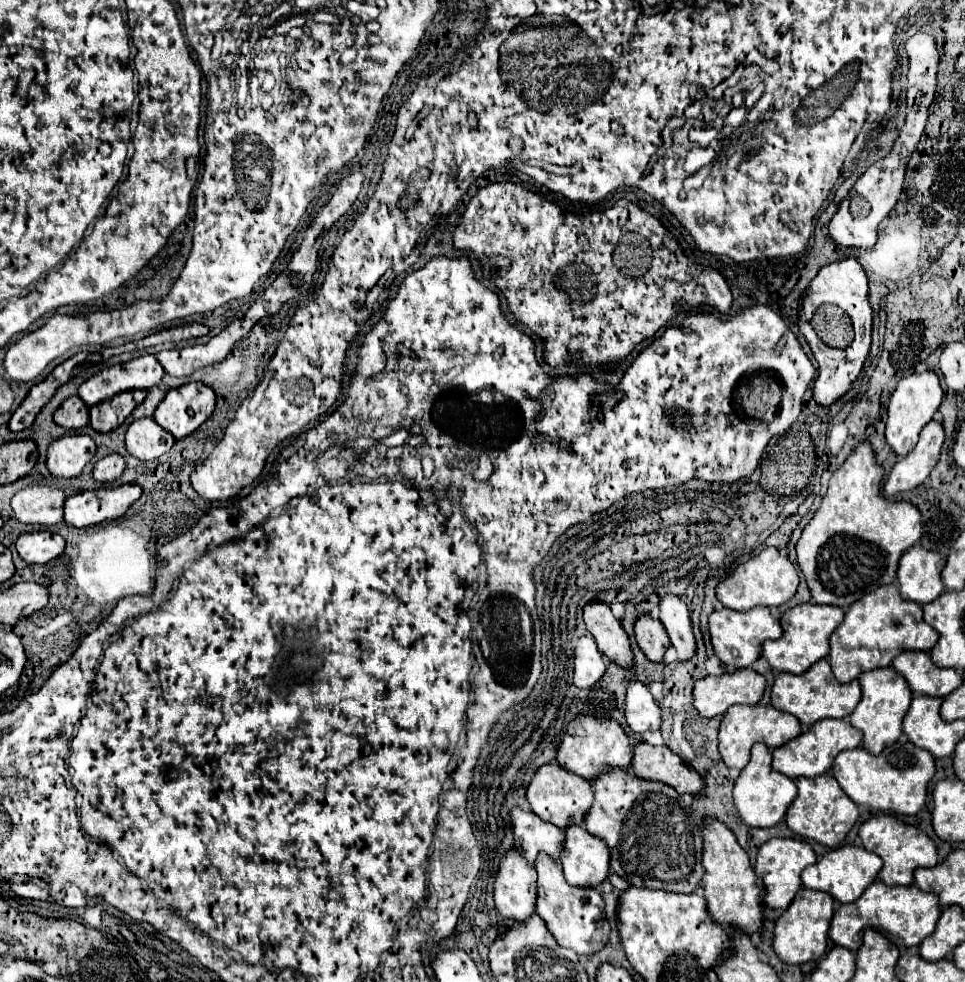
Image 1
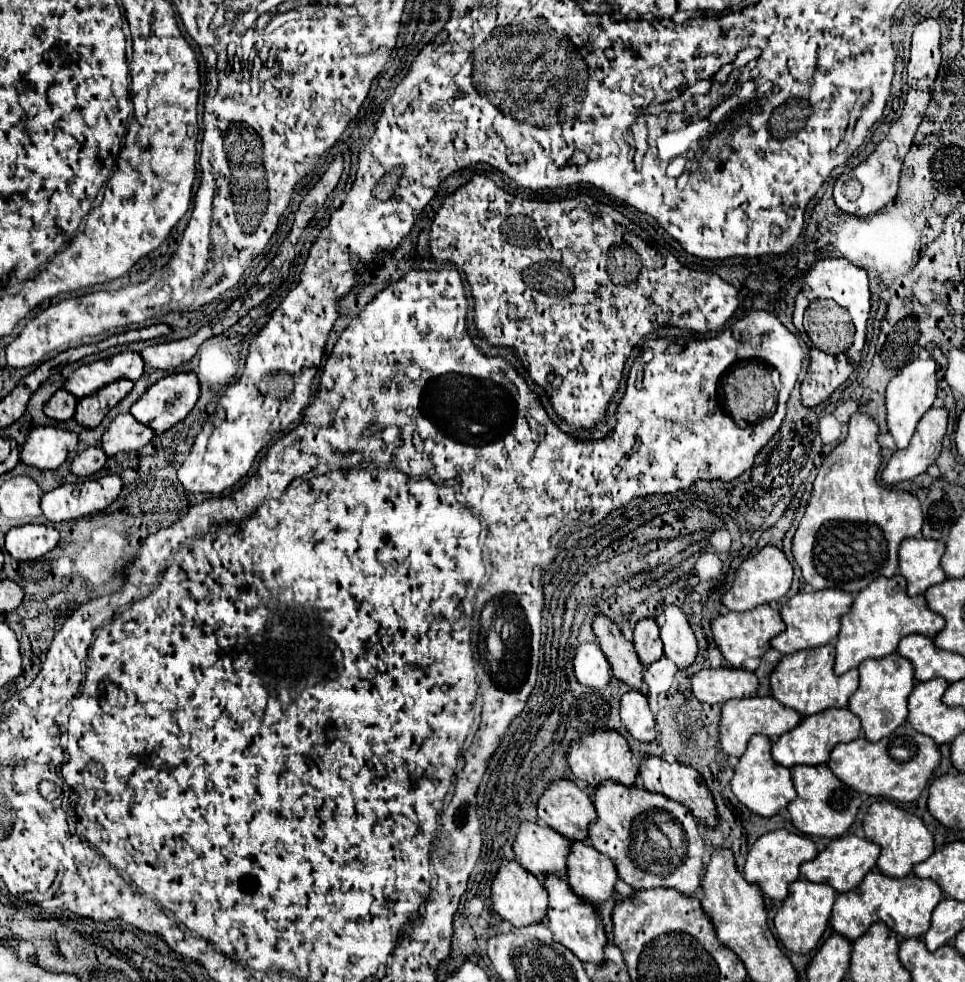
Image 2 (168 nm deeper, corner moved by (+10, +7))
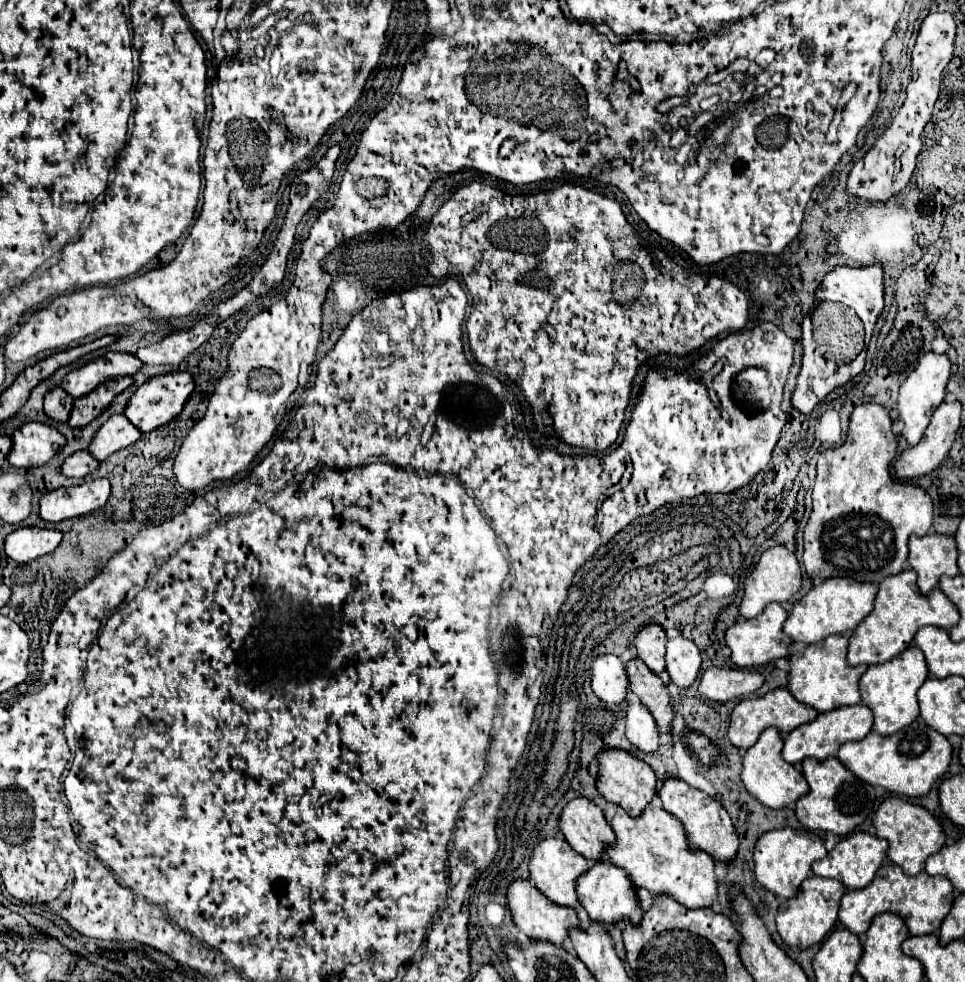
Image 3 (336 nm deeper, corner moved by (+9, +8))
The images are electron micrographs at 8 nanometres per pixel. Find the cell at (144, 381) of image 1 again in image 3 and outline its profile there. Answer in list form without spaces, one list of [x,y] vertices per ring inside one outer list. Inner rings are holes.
[[[108,351],[106,355],[70,371],[62,381],[62,389],[66,389],[74,399],[78,399],[88,395],[94,387],[98,387],[106,379],[120,375],[134,375],[140,371],[140,367],[142,363],[136,355]]]

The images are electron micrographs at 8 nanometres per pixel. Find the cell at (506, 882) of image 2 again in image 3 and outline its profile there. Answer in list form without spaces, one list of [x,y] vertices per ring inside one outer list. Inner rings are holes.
[[[514,881],[508,887],[508,905],[512,909],[512,919],[520,931],[524,931],[532,941],[542,939],[550,941],[556,947],[564,945],[564,939],[568,939],[570,929],[582,929],[578,911],[572,907],[560,907],[548,901],[536,887],[532,887],[528,881]]]

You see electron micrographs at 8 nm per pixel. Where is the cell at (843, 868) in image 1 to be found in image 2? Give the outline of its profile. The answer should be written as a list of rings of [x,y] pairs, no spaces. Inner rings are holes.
[[[841,836],[841,838],[831,840],[831,844],[823,852],[819,852],[813,860],[803,862],[801,864],[801,876],[805,876],[811,882],[829,884],[841,894],[841,892],[849,892],[849,890],[857,888],[861,884],[863,876],[867,872],[871,872],[877,858],[879,858],[879,846],[877,844],[873,844],[865,838],[857,838],[857,836]]]

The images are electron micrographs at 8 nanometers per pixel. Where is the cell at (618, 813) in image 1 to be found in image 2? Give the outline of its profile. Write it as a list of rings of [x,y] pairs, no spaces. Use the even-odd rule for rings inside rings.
[[[603,780],[595,788],[593,804],[597,818],[589,824],[589,840],[599,852],[611,856],[617,876],[623,882],[635,890],[661,886],[675,888],[683,894],[693,894],[699,888],[705,842],[689,808],[659,792],[649,792],[637,786],[627,788],[615,780]]]

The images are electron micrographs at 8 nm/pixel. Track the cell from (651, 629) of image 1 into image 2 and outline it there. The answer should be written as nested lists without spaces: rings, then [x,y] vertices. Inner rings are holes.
[[[643,618],[637,622],[633,630],[633,646],[641,662],[651,664],[661,658],[663,648],[661,648],[661,638],[659,638],[659,626],[653,618]]]

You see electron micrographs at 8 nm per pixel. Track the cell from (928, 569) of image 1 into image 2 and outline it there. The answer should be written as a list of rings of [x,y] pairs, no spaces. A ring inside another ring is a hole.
[[[905,538],[899,548],[899,572],[907,580],[907,594],[925,594],[947,576],[939,566],[945,544],[925,538]]]

